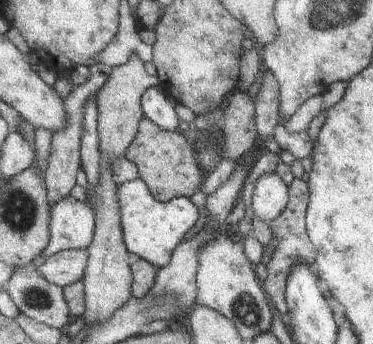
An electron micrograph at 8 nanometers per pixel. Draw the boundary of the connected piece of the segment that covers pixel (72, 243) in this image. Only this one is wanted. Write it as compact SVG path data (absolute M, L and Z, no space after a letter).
M73 197L52 205L52 222L48 249L41 253L50 257L66 250L88 251L96 233L96 212L86 202Z

